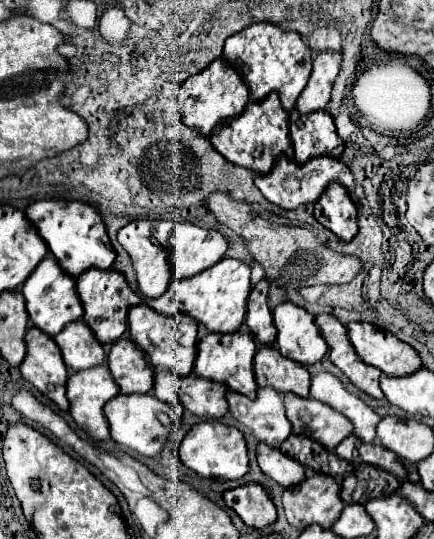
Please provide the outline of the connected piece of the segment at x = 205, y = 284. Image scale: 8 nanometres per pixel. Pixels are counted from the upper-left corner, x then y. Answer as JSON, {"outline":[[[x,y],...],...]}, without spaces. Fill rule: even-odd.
{"outline":[[[221,259],[215,267],[193,275],[191,279],[173,281],[169,291],[173,293],[173,305],[179,313],[187,313],[195,321],[203,323],[211,333],[237,333],[247,311],[247,295],[251,291],[249,267],[237,259]]]}

